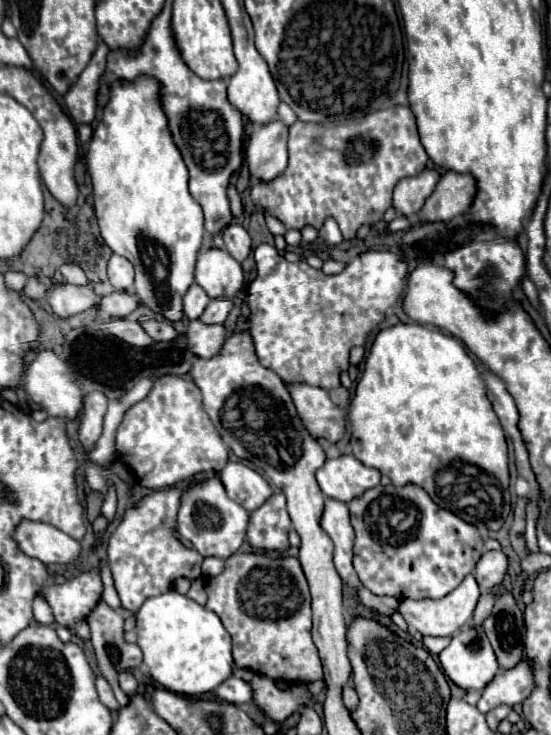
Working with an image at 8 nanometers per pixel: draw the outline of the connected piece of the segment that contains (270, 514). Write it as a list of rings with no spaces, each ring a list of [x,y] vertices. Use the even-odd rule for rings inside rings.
[[[277,492],[261,508],[251,512],[247,542],[253,550],[285,552],[289,548],[289,530],[291,518],[285,508],[285,496]]]

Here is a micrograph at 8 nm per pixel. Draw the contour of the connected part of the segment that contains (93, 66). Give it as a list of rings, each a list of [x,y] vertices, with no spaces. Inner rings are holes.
[[[99,42],[89,66],[79,76],[77,84],[65,94],[65,106],[75,124],[91,124],[97,116],[97,94],[101,86],[101,76],[105,74],[105,60],[109,48],[105,42]]]

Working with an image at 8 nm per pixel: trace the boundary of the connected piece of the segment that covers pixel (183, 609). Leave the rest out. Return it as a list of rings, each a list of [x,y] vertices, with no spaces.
[[[177,590],[147,598],[137,612],[135,632],[151,678],[175,694],[201,696],[231,676],[231,636],[219,616]]]

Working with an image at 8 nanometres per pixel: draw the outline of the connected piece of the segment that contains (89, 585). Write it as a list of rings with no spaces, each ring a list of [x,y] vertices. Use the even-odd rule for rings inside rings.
[[[83,572],[69,582],[53,584],[49,590],[39,590],[37,596],[51,606],[57,624],[71,628],[77,620],[87,618],[91,608],[99,602],[101,592],[101,576],[97,572]]]

